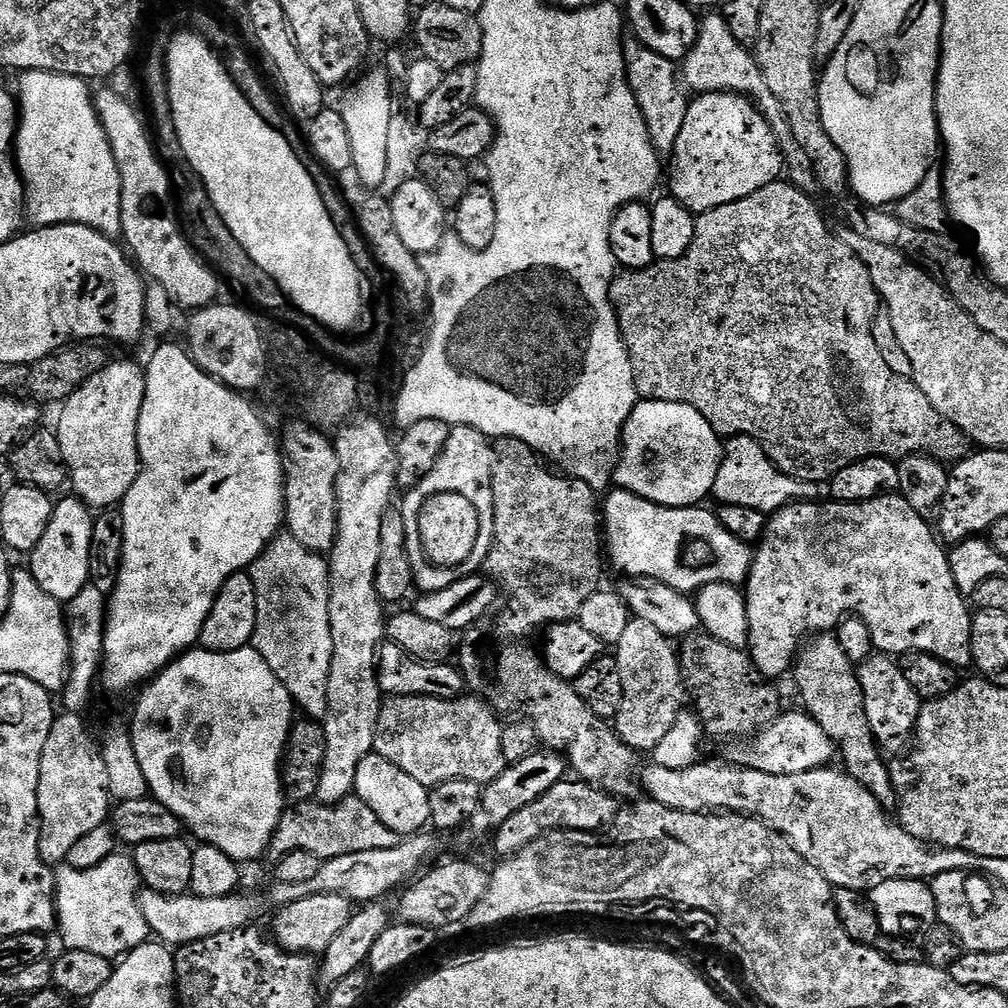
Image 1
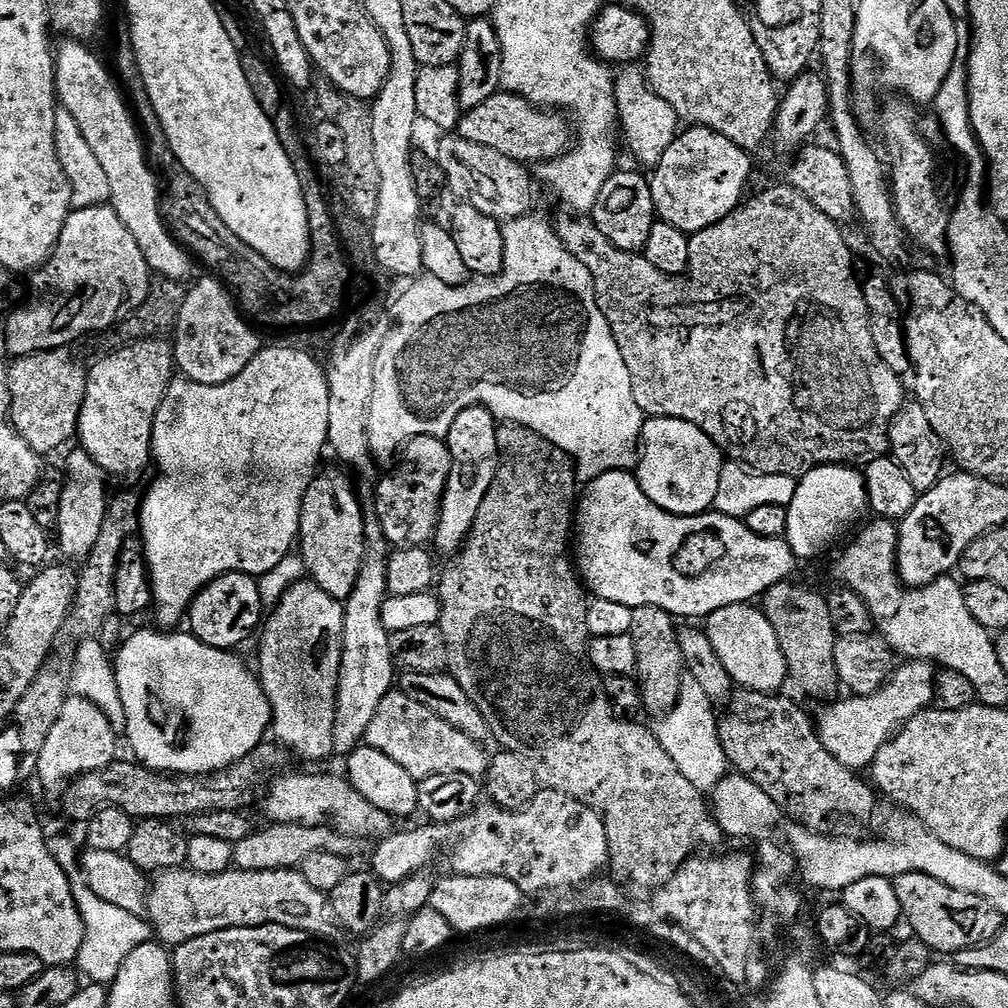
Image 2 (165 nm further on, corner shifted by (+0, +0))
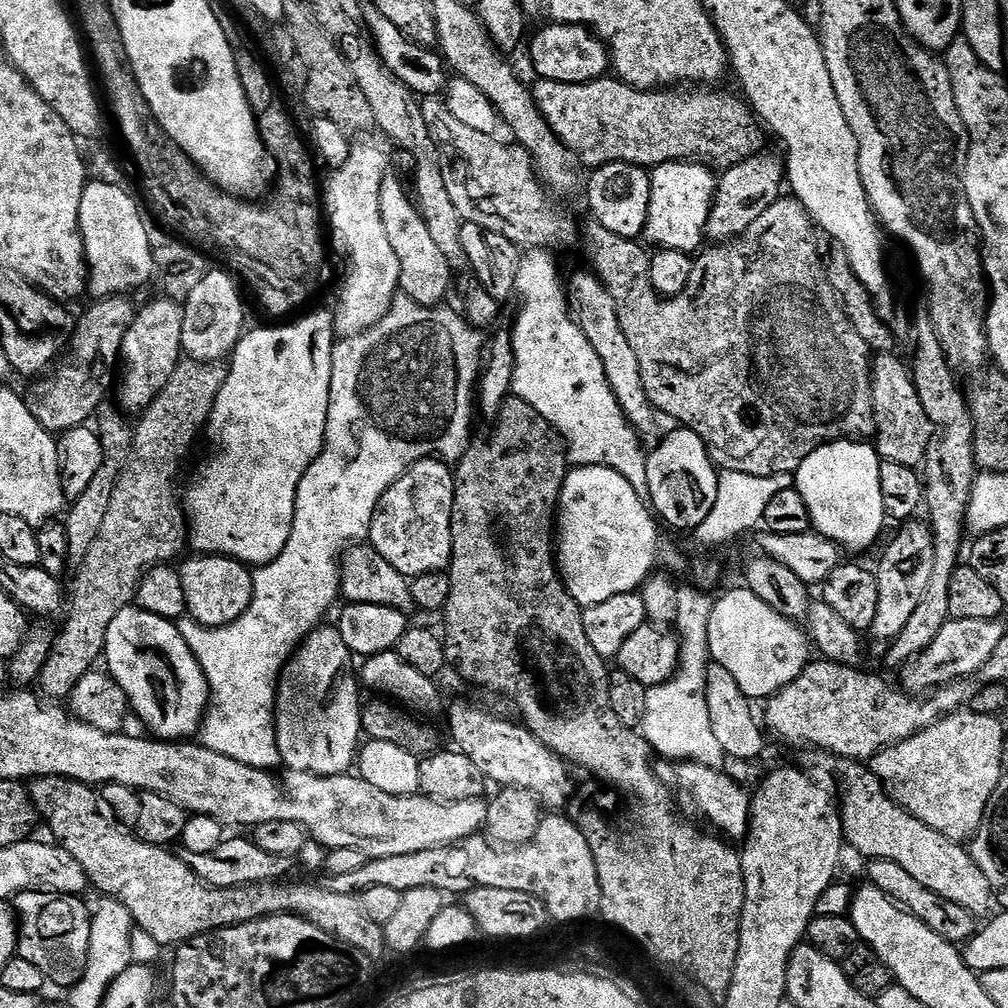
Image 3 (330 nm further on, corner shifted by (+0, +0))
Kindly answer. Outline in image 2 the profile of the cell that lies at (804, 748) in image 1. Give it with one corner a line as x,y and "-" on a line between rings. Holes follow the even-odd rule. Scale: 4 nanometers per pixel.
908,660
901,664
904,665
901,668
899,665
874,694
849,695
848,700
825,703
820,717
815,717
816,732
822,746
826,746
842,766
853,770
871,769
874,758
878,758
878,750
882,750
882,746
886,746
886,742
916,715
933,707
937,669
926,660

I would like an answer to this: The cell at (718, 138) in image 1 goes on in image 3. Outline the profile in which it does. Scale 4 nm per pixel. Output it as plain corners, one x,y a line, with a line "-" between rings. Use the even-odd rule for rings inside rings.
677,162
658,164
651,169
650,175
650,210
644,227
647,239
652,239
657,249
695,253
706,240
708,215
716,196
717,173
699,162

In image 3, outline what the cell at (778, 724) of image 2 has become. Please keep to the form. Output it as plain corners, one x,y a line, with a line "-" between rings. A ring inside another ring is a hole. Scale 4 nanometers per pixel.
839,758
831,761
832,772
840,776
840,788
844,791
844,801
839,801
840,822
844,827
846,844
858,850
869,861
889,860
898,862
914,882
922,882
926,890
954,902
973,917
993,907
994,897
986,874
978,870
976,857
968,852
963,843
938,834
926,822
909,815
887,792
883,782
872,773
867,763
856,763

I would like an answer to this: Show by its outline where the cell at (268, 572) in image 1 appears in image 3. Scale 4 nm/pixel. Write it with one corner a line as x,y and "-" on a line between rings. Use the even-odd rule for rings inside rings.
321,626
312,631
305,640
303,640
292,653
287,664
284,665
282,674
280,675
280,685
276,688
276,745
280,751
280,763
289,772
309,772
315,776
343,776
349,771
348,768
353,767
354,761
358,756
358,749
362,744
362,729
360,726
360,713
362,711
362,699
360,700
360,692
362,693
362,684
358,679
357,673
352,672
352,663
354,657
351,650
346,646
346,642
342,642
342,634
339,627

